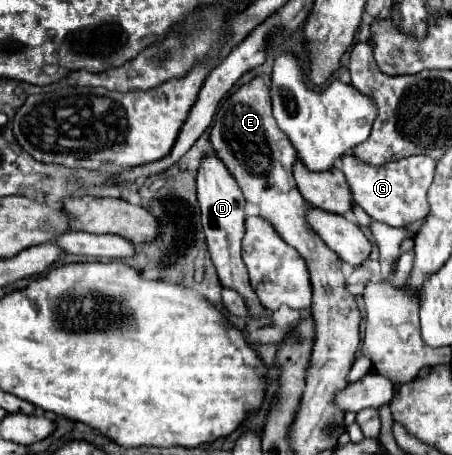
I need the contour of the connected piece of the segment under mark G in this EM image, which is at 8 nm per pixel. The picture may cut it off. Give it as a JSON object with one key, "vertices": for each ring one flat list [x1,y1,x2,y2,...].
{"vertices":[[346,154,340,160,340,170,344,172,350,184,354,202,360,208,364,208,364,212,370,218,394,228,404,228,416,220,424,220,426,212,430,212,426,192,432,184,434,168,436,168,436,162,422,154,408,156,398,162,390,162,382,166,370,166,352,154]]}

